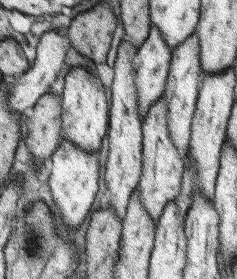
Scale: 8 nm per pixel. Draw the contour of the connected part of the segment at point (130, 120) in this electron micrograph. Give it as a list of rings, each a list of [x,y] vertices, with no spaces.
[[[123,40],[119,48],[115,65],[115,82],[111,90],[112,98],[112,131],[109,135],[109,157],[106,165],[105,181],[108,181],[111,192],[111,208],[117,210],[117,217],[127,218],[131,200],[140,186],[145,173],[145,130],[146,117],[140,106],[139,86],[136,80],[135,58],[140,52],[138,45]]]

